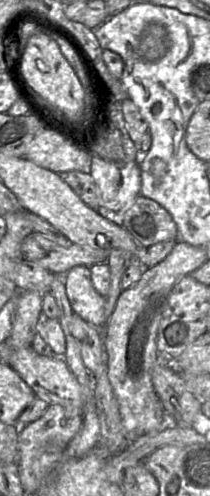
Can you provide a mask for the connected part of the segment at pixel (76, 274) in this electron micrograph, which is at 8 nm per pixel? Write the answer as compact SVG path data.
M75 266L65 277L66 294L74 313L96 328L108 322L106 297L93 286L90 267Z

